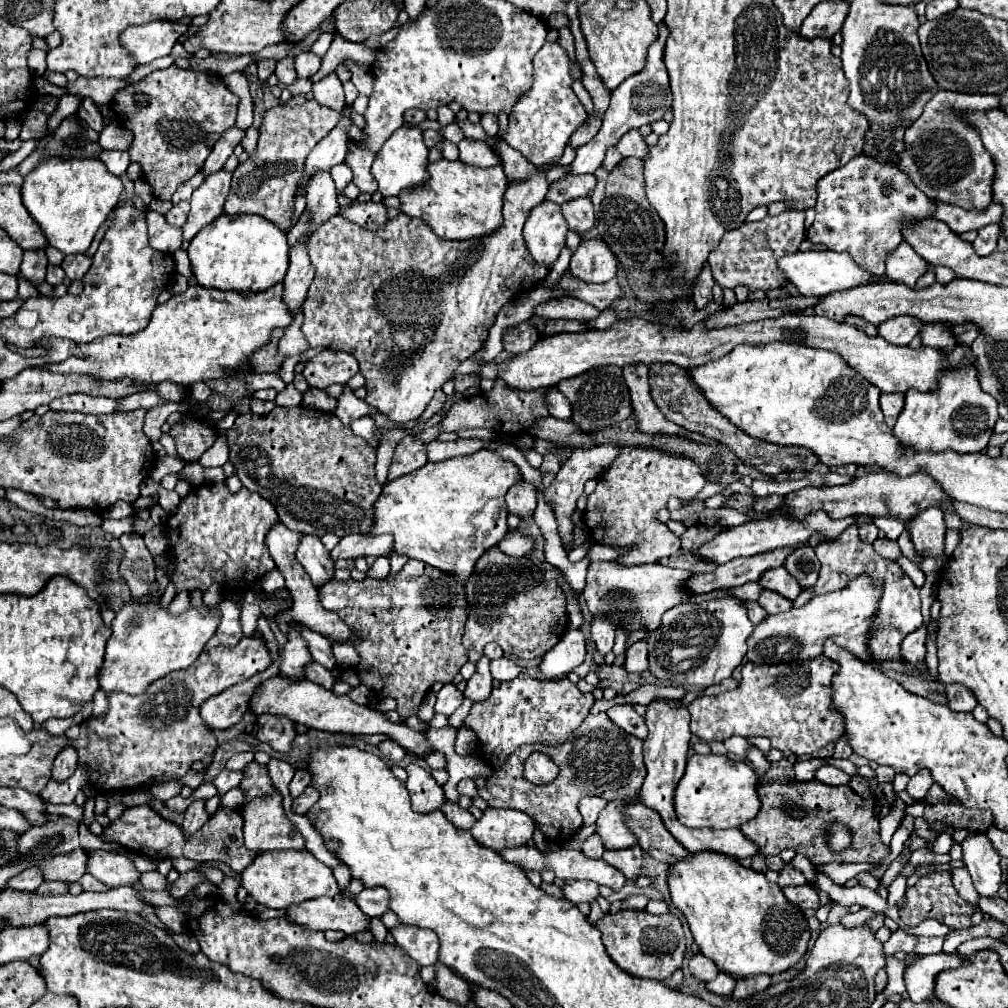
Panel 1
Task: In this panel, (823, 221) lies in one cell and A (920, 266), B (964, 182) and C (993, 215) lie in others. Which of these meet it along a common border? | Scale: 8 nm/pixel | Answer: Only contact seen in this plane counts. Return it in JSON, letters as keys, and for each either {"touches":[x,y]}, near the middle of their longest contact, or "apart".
{"A":{"touches":[889,254]},"B":{"touches":[915,184]},"C":{"touches":[935,207]}}

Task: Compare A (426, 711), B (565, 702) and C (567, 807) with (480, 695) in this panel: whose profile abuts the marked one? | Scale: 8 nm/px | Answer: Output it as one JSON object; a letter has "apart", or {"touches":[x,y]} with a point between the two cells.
{"A":"apart","B":{"touches":[484,700]},"C":"apart"}

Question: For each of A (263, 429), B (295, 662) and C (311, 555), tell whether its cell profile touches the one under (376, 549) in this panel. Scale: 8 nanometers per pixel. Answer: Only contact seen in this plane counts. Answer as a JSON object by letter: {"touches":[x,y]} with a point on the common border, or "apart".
{"A":{"touches":[354,533]},"B":"apart","C":{"touches":[332,558]}}

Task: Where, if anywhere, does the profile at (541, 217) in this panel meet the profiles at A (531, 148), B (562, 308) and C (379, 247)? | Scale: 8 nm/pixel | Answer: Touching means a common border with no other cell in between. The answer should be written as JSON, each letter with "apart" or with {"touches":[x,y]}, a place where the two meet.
{"A":"apart","B":"apart","C":{"touches":[525,240]}}

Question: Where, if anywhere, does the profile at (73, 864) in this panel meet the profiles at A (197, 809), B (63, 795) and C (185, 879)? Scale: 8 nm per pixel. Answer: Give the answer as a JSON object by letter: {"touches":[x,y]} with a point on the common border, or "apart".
{"A":"apart","B":"apart","C":"apart"}

